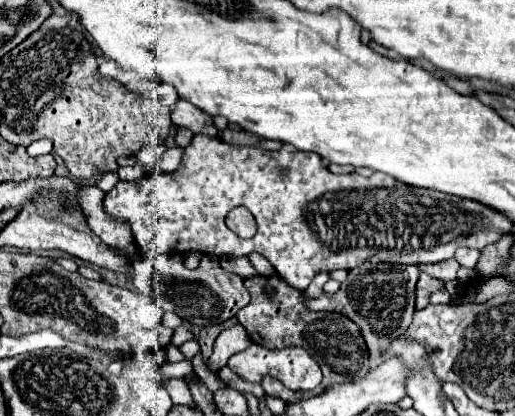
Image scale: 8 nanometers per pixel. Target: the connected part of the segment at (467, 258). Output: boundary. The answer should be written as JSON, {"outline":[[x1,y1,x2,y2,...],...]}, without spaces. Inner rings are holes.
{"outline":[[459,247,457,253,455,253,455,259,463,265,463,267,475,267,477,261,479,261,479,251,477,249,469,249,469,247]]}

